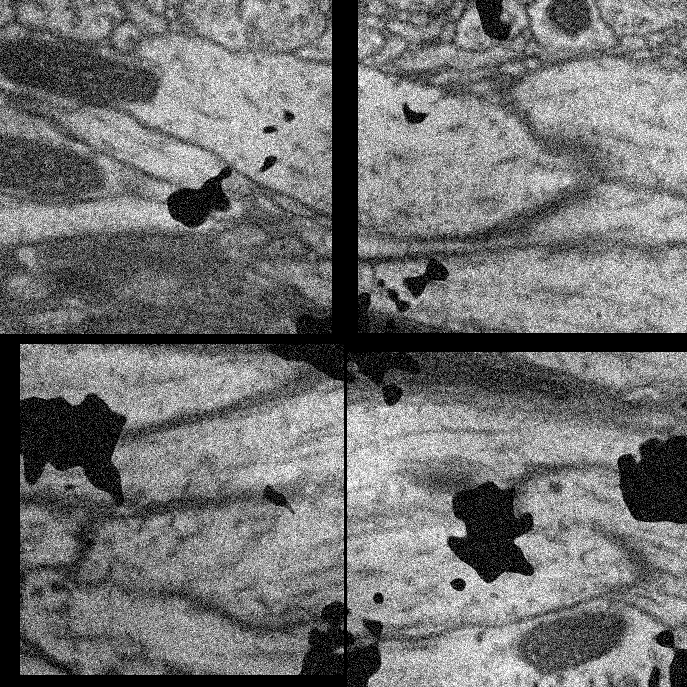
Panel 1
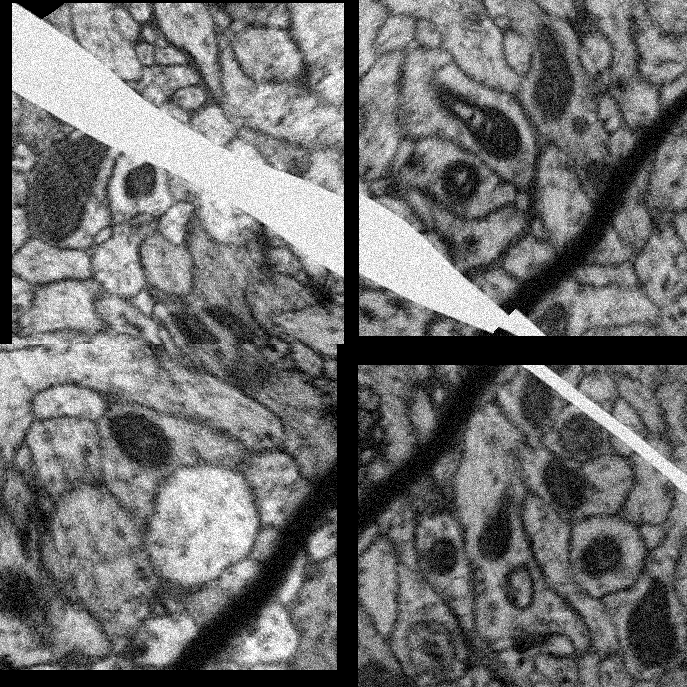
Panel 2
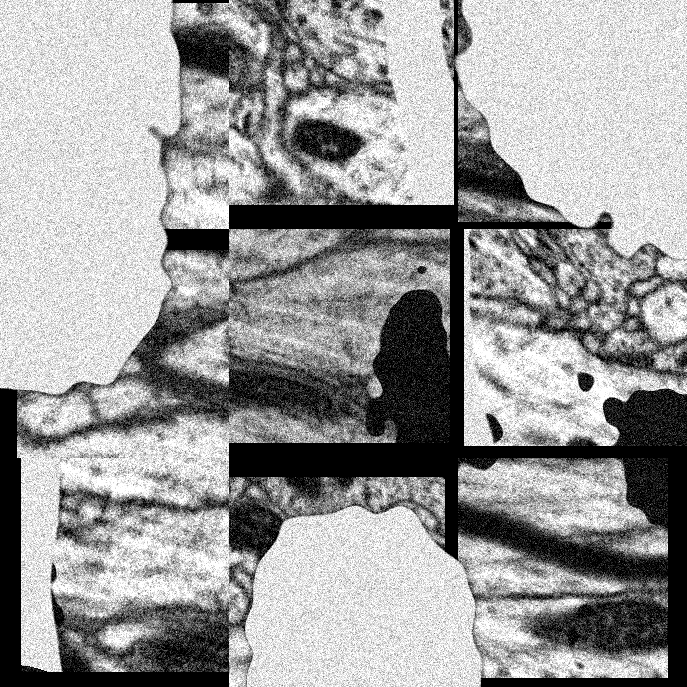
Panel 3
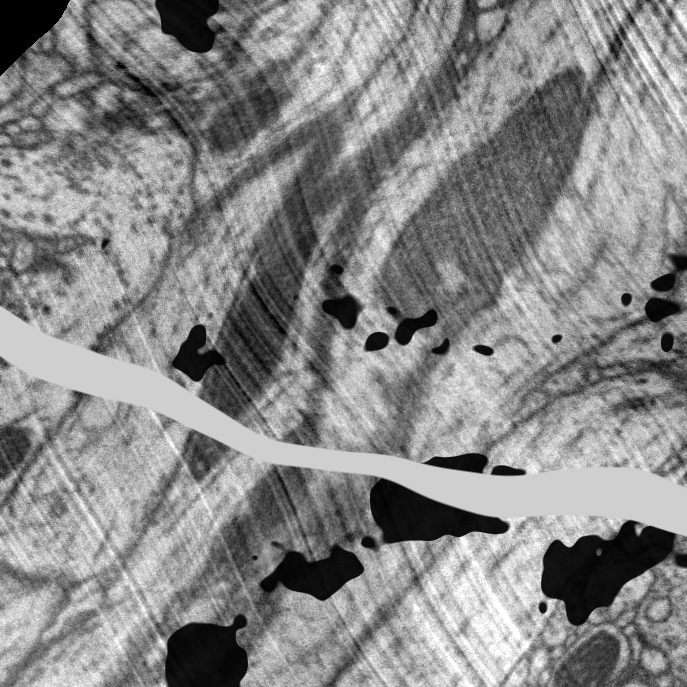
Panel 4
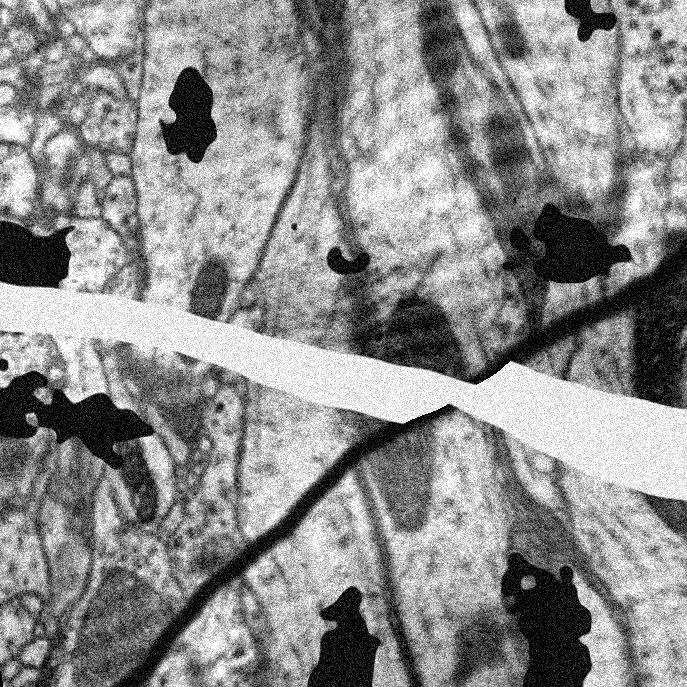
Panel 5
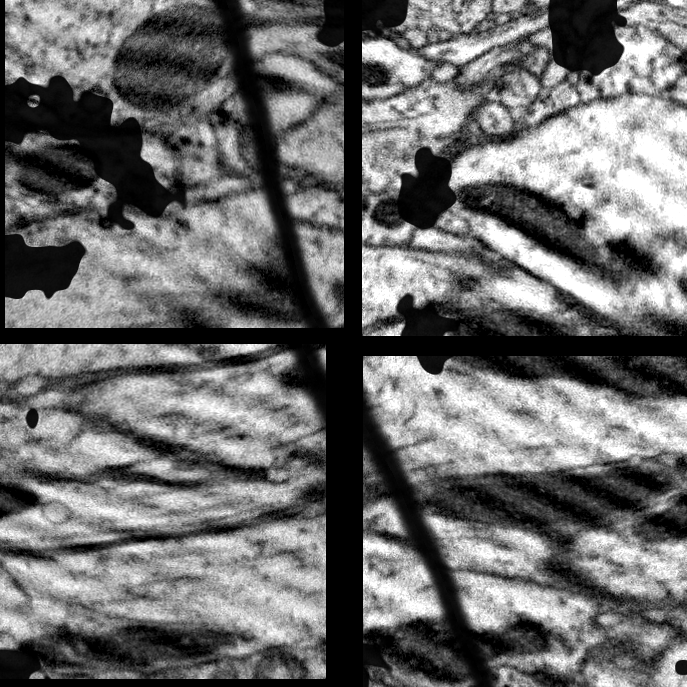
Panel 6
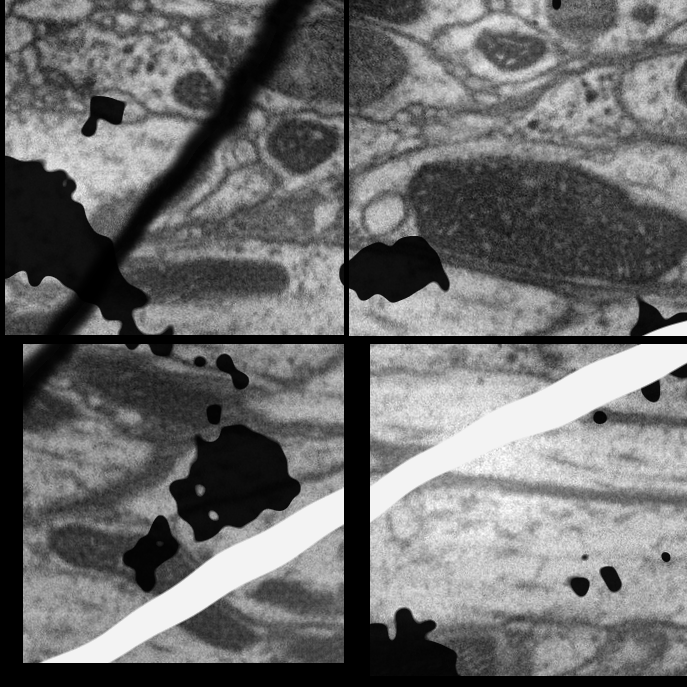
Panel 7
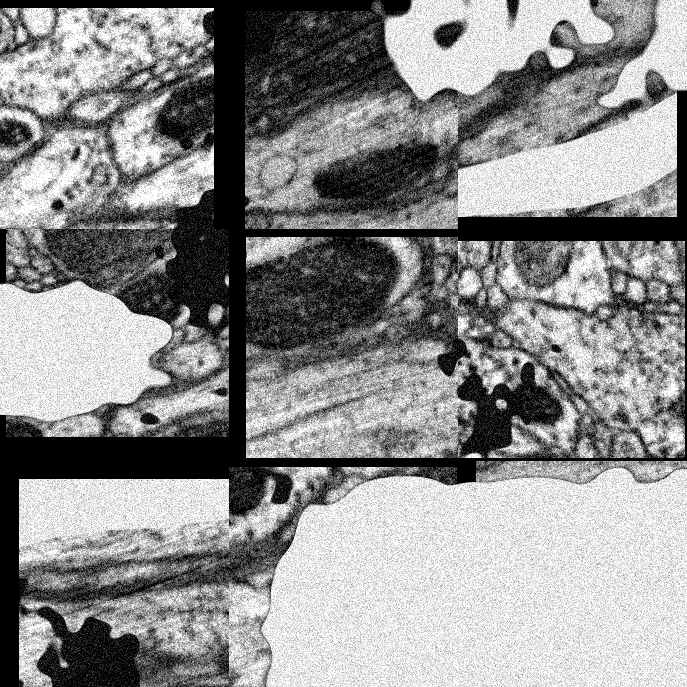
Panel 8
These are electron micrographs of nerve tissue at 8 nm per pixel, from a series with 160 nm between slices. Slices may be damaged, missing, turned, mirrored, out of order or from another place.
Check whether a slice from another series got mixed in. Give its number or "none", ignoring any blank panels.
2

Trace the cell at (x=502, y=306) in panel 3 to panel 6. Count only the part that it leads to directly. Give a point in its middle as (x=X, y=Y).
(x=52, y=28)

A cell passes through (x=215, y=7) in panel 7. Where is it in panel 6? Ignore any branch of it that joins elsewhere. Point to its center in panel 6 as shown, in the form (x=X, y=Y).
(x=459, y=50)

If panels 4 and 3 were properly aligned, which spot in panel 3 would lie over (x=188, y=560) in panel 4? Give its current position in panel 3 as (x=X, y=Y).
(x=606, y=481)

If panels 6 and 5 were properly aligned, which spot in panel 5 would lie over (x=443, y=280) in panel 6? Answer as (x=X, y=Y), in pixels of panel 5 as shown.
(x=304, y=279)

